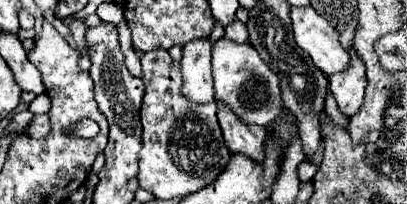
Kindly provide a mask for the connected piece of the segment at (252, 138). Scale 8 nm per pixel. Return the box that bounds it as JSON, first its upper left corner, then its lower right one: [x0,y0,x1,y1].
[217,105,267,163]

